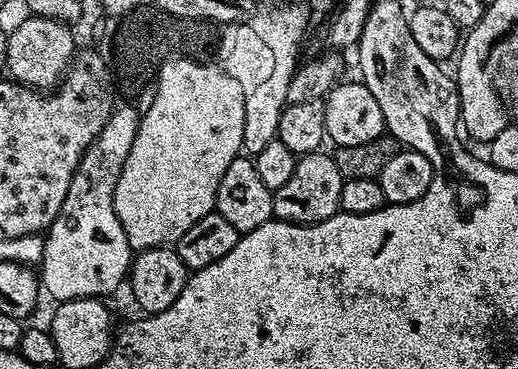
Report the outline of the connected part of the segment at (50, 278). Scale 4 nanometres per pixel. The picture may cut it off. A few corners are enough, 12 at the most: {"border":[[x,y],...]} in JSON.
{"border":[[115,105],[45,231],[55,303],[123,289],[114,193],[140,115]]}

